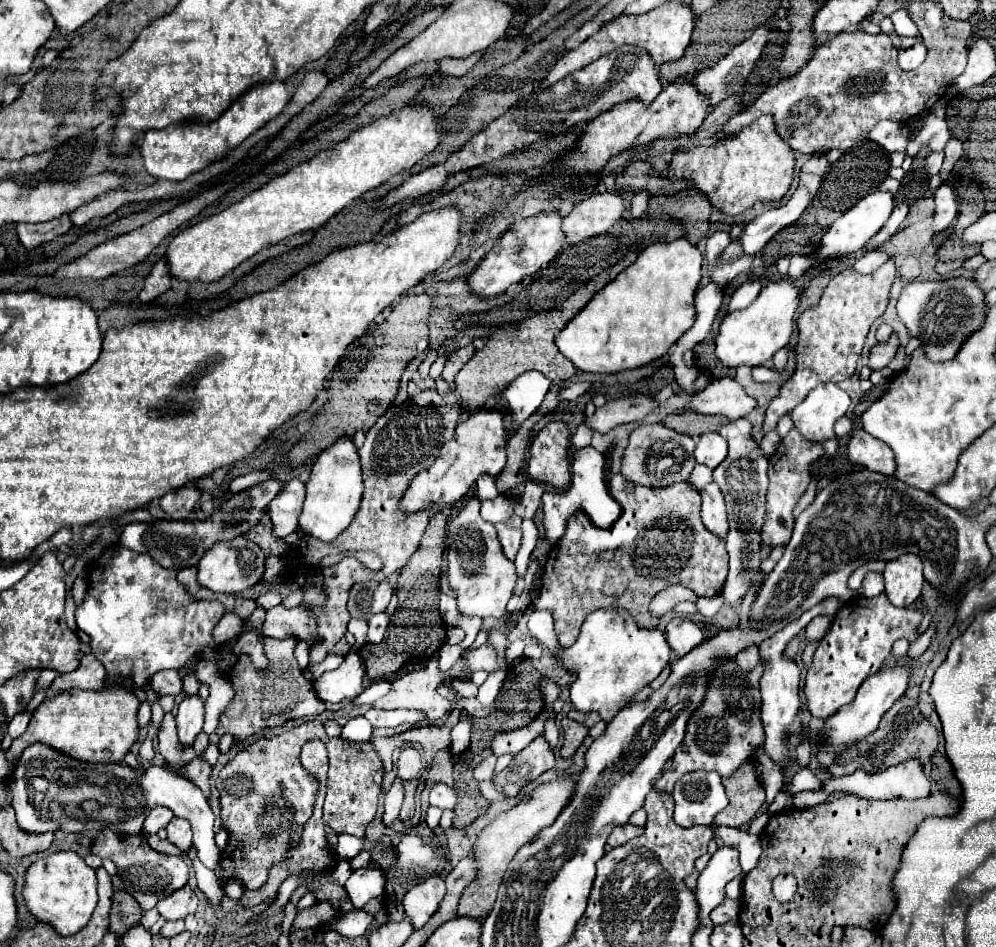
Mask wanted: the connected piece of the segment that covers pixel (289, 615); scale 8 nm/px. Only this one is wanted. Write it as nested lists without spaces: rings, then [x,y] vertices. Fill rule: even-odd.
[[[276,605],[266,611],[266,621],[262,625],[262,633],[268,637],[290,637],[294,633],[298,639],[306,641],[310,647],[318,639],[318,629],[314,623],[314,615],[308,607],[292,607],[286,609],[284,605]]]

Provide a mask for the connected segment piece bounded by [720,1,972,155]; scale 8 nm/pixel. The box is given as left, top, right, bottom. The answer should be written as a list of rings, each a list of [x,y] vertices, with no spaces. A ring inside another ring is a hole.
[[[930,1],[910,3],[908,13],[928,47],[928,57],[916,71],[900,69],[892,39],[884,33],[868,35],[860,29],[838,33],[832,41],[822,43],[814,51],[802,71],[766,89],[756,103],[734,115],[720,133],[724,137],[736,135],[742,127],[770,113],[774,115],[780,137],[790,143],[792,149],[809,155],[840,149],[844,155],[858,141],[866,141],[868,131],[878,121],[906,121],[910,115],[932,109],[966,67],[972,25],[968,21],[950,19],[938,3]]]

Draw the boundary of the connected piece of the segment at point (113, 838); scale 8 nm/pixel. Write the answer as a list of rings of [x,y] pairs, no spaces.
[[[110,829],[100,831],[96,841],[94,841],[94,855],[98,857],[110,857],[116,867],[118,867],[118,875],[124,879],[124,889],[140,903],[142,909],[152,909],[156,907],[156,903],[170,895],[172,891],[184,887],[188,883],[188,865],[184,861],[184,857],[174,857],[174,855],[164,855],[164,853],[156,853],[150,847],[142,847],[148,845],[144,835],[118,835],[112,833]]]

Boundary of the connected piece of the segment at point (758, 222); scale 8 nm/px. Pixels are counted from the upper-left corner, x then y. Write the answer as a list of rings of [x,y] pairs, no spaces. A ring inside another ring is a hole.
[[[798,187],[794,195],[782,205],[764,211],[756,219],[744,225],[744,231],[740,235],[740,245],[743,252],[748,255],[755,255],[760,252],[771,239],[786,225],[792,225],[800,219],[804,209],[810,203],[810,195],[804,187]]]

